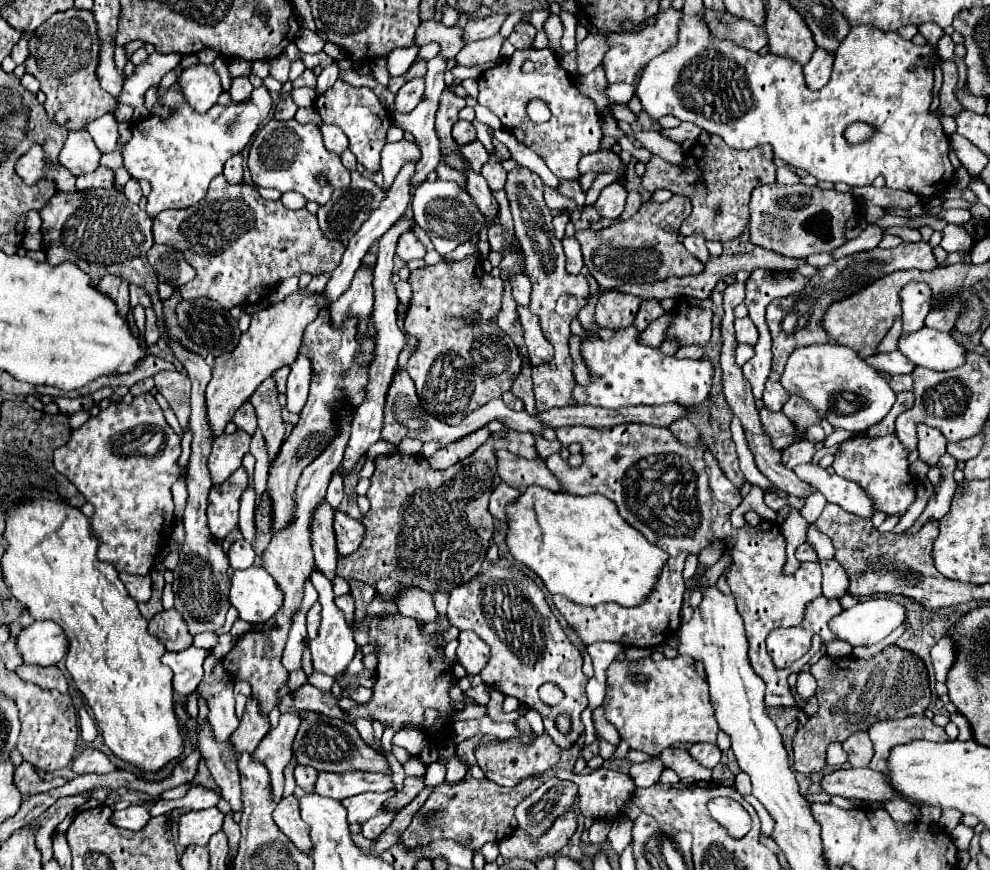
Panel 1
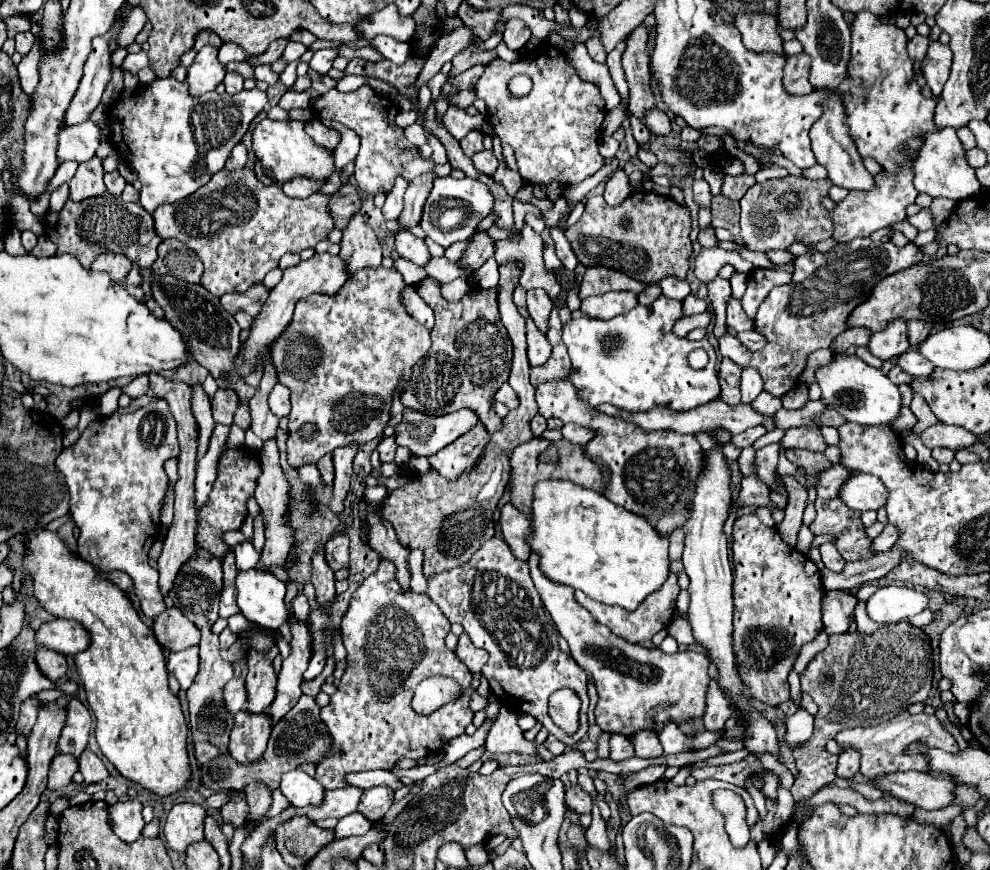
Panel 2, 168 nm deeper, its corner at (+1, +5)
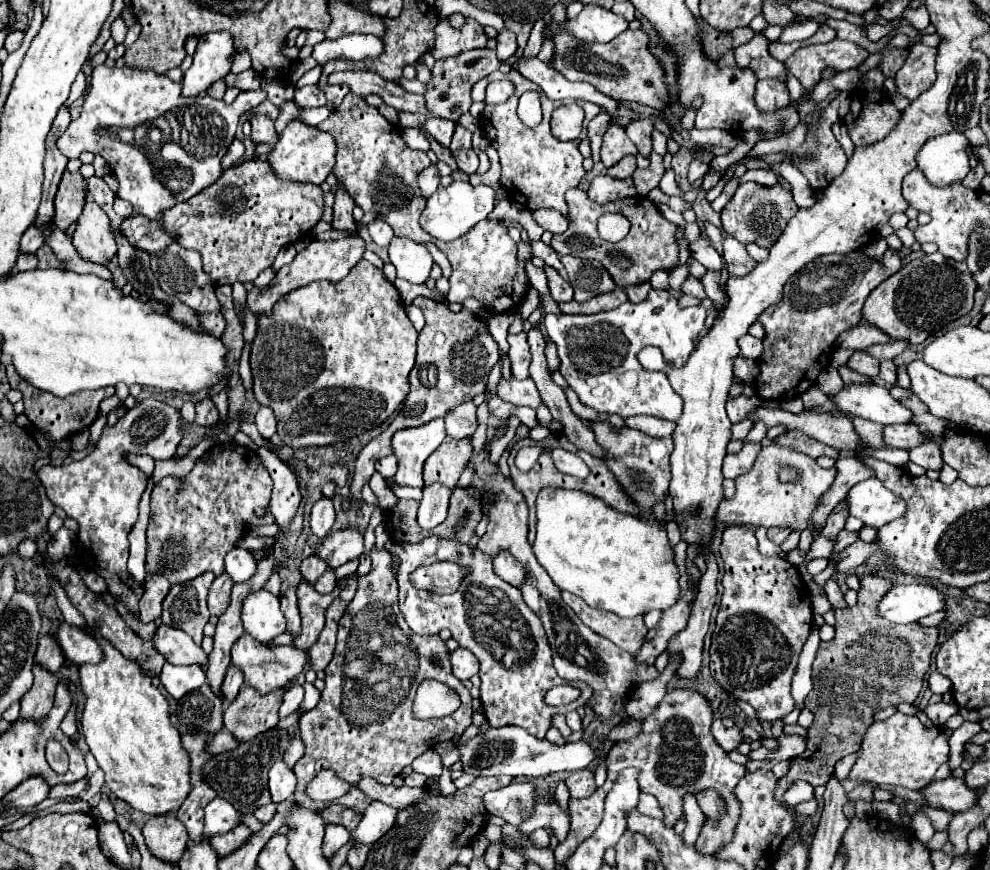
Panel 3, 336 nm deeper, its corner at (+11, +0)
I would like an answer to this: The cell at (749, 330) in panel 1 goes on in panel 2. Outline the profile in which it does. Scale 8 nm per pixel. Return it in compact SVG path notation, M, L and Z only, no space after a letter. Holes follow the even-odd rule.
M730 298L726 304L726 324L732 326L736 332L754 330L754 320L746 316L738 298Z

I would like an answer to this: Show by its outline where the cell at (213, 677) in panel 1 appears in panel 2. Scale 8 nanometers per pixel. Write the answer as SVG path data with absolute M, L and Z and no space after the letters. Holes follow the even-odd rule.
M244 676L232 678L226 688L224 688L224 702L230 714L236 714L246 708L246 686L244 686Z

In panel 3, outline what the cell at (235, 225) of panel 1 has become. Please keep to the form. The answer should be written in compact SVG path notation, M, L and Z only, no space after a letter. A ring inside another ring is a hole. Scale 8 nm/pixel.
M244 161L226 169L208 189L202 189L196 197L174 205L162 213L164 231L176 239L184 249L194 249L202 257L204 273L210 275L214 285L234 285L236 281L254 281L266 267L272 265L276 253L296 243L304 233L314 229L322 219L324 191L312 183L288 183L276 179L268 161Z

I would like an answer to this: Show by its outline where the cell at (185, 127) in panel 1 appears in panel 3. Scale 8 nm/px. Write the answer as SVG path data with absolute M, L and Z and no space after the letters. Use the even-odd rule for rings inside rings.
M100 65L92 71L92 89L84 101L82 115L70 123L70 127L58 137L56 145L68 159L78 159L82 151L100 153L112 171L118 173L118 195L132 203L134 213L160 221L160 213L182 201L188 201L200 189L212 185L220 177L220 159L234 141L240 117L250 113L266 99L262 89L242 91L234 103L224 103L204 97L184 97L178 83L172 83L166 75L146 71L134 71L130 67L106 67ZM164 113L176 113L178 119L176 139L160 145L160 153L150 157L144 149L124 143L112 129L136 129L150 125Z

